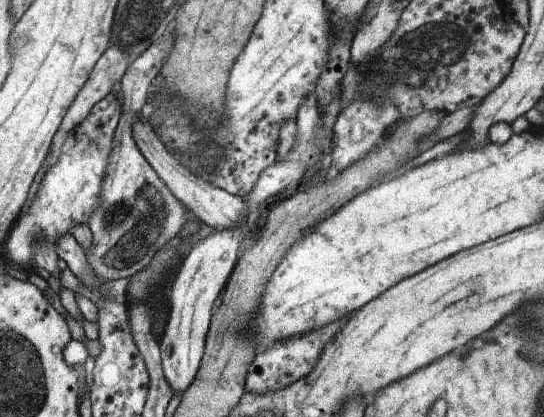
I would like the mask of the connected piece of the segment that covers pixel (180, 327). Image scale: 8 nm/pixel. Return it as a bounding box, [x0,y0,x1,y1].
[159,229,244,395]

